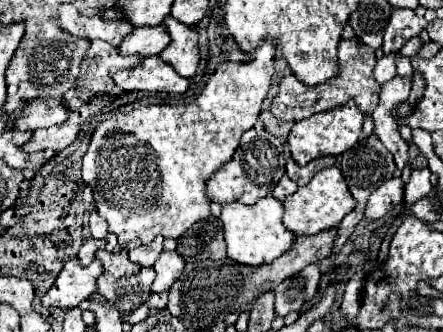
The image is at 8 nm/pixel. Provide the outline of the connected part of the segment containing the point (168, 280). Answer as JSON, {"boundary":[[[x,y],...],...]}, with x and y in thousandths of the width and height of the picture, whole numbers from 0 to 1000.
{"boundary":[[[368,759],[345,807],[354,819],[354,837],[345,849],[345,880],[372,880],[386,873],[400,837],[409,837],[418,789],[400,759]]]}

